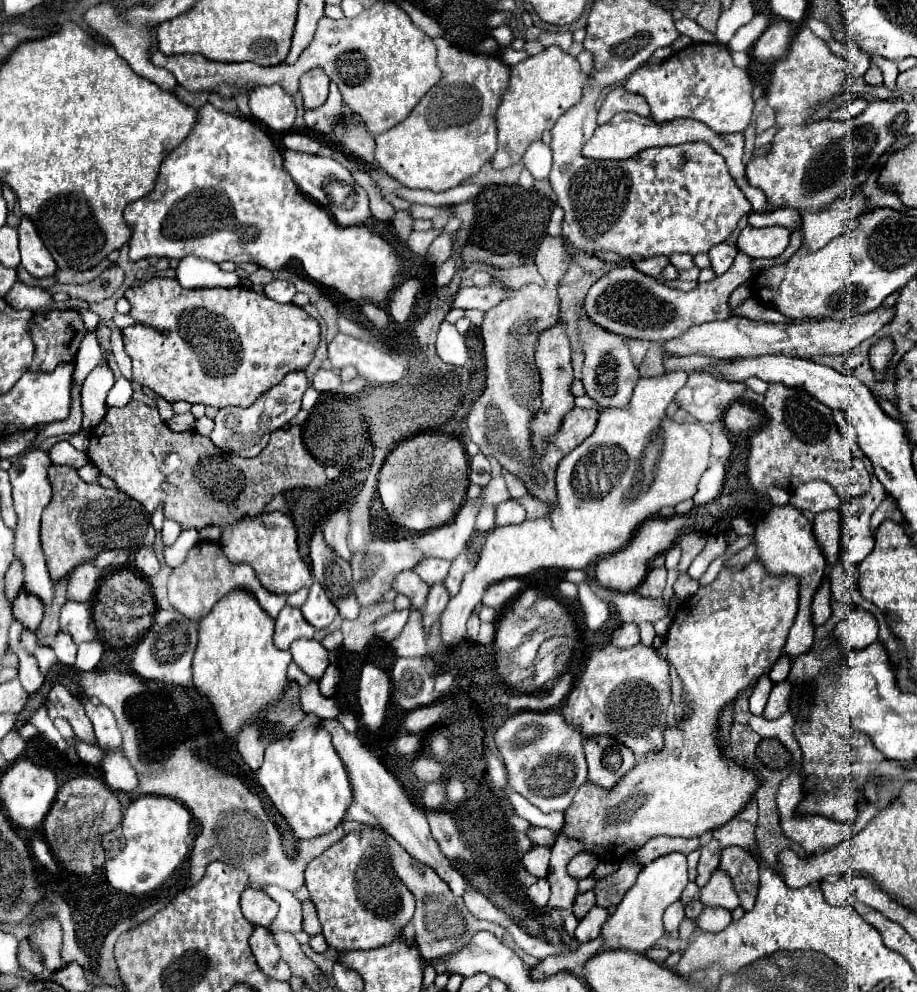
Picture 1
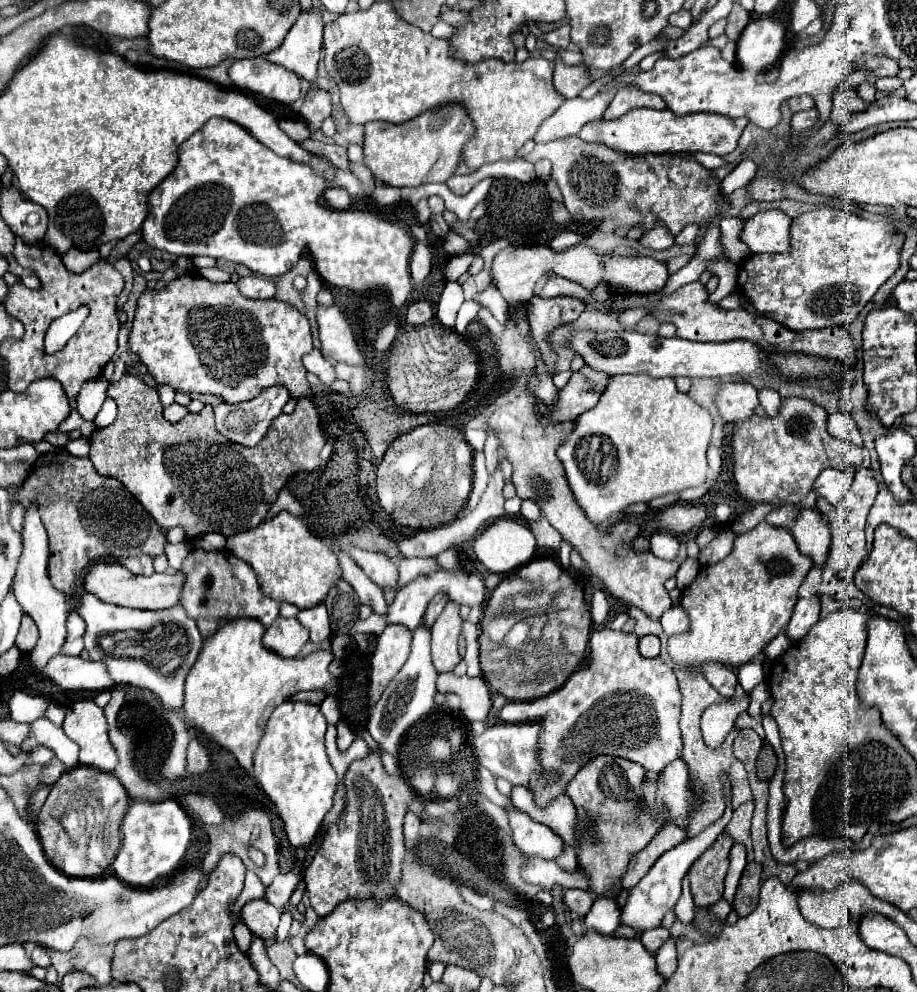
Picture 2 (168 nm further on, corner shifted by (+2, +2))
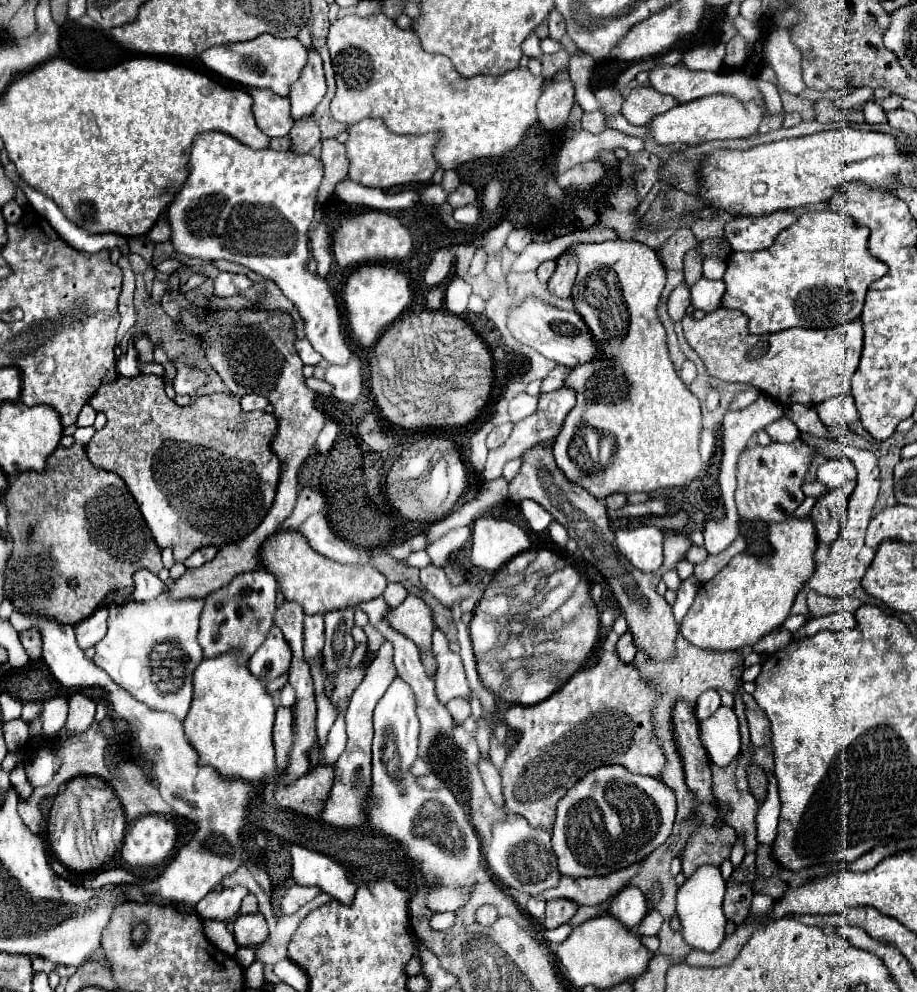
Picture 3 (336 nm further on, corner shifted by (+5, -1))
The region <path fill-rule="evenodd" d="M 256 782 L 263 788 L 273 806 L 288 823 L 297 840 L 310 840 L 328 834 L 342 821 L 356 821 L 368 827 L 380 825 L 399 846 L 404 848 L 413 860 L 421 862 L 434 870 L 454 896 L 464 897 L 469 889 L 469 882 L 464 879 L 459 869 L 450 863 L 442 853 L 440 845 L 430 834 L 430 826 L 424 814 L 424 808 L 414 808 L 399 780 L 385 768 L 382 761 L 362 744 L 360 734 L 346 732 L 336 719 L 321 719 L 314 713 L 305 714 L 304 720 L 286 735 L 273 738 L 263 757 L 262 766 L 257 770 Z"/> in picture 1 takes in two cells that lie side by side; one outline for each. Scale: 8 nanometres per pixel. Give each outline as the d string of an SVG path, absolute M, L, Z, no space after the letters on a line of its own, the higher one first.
M314 713L305 714L304 720L298 723L294 730L286 735L273 738L263 757L262 766L257 770L256 782L263 788L273 806L288 823L290 830L297 840L310 840L328 834L340 825L344 814L352 800L352 789L349 778L337 757L331 734L322 725L323 719Z
M323 719L322 725L331 734L337 757L340 757L341 763L346 769L349 786L352 789L352 800L346 809L343 821L356 821L368 827L380 825L389 834L389 837L408 852L413 860L434 870L436 875L444 880L445 884L448 884L449 890L452 890L454 896L464 897L470 887L469 882L464 879L459 869L444 856L440 845L430 834L431 829L424 814L424 808L418 806L418 810L410 804L410 800L404 796L404 793L407 794L407 792L403 785L385 768L382 761L362 744L360 734L349 734L336 719Z

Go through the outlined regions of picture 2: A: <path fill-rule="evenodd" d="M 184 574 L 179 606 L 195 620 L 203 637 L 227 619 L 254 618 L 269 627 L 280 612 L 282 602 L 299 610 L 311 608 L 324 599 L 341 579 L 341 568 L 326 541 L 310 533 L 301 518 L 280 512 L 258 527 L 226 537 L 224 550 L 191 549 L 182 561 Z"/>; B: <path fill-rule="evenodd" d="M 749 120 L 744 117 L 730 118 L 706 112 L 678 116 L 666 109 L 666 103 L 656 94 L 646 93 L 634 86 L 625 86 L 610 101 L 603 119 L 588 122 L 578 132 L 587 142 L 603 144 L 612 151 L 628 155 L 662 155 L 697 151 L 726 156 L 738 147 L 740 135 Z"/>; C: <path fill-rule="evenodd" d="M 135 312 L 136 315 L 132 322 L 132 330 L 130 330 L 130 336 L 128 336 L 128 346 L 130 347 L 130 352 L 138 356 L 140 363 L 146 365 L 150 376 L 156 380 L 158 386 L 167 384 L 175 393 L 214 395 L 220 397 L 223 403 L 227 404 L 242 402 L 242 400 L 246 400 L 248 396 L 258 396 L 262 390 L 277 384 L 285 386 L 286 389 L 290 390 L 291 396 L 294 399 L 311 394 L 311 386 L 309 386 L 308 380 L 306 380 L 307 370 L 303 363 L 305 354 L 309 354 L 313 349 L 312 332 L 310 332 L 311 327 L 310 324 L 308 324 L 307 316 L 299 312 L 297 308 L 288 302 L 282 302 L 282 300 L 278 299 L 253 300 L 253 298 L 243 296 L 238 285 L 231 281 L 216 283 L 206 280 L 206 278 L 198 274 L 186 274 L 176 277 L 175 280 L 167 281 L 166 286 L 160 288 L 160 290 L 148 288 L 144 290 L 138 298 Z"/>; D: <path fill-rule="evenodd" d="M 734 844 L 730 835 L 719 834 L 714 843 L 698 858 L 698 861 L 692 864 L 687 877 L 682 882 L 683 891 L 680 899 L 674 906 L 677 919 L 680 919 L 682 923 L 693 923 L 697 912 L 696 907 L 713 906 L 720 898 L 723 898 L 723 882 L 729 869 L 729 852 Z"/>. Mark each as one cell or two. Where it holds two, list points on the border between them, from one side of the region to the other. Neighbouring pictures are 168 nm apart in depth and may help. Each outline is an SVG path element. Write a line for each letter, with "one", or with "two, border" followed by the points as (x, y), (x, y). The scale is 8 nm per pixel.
A: two, border (225, 549), (243, 559), (252, 568), (259, 588), (266, 595), (271, 596), (280, 603)
B: two, border (665, 109), (637, 107), (613, 119), (603, 119)
C: one
D: two, border (687, 877), (690, 892), (696, 906)

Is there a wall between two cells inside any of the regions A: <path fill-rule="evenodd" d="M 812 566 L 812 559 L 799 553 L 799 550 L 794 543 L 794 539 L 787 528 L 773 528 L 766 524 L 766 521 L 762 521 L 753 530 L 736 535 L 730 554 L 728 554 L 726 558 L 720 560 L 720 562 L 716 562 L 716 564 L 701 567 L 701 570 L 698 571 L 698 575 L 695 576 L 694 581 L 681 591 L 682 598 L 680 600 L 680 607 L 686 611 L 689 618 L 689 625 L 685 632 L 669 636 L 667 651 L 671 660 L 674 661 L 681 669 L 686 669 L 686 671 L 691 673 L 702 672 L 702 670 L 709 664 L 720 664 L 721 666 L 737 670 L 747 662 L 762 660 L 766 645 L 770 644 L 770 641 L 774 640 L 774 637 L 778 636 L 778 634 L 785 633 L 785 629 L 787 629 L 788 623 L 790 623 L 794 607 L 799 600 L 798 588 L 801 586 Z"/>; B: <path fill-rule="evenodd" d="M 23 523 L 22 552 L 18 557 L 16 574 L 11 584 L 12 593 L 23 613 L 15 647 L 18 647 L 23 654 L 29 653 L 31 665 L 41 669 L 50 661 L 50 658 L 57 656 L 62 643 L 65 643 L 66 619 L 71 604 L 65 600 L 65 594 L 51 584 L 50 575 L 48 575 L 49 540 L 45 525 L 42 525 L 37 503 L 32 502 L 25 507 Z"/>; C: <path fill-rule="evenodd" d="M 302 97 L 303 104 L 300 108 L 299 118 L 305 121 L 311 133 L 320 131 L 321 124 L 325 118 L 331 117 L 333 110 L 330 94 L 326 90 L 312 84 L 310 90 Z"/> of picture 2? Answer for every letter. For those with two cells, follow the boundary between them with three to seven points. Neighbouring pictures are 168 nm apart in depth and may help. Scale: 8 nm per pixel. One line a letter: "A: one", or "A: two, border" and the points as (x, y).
A: one
B: two, border (23, 615), (26, 614), (30, 618), (38, 631), (36, 643), (28, 652)
C: one

